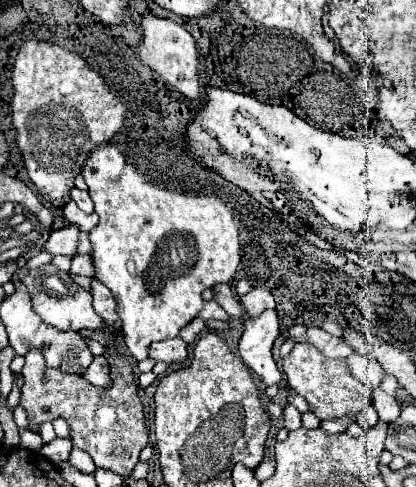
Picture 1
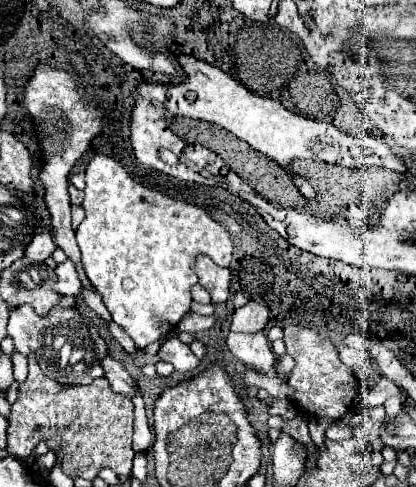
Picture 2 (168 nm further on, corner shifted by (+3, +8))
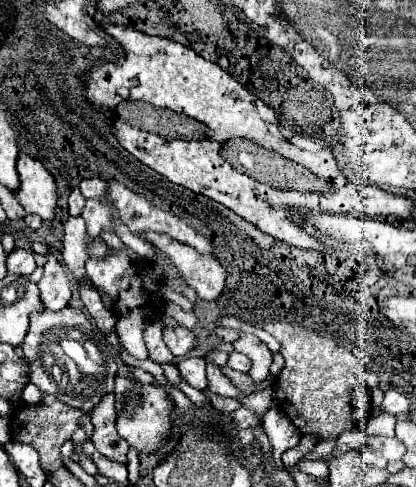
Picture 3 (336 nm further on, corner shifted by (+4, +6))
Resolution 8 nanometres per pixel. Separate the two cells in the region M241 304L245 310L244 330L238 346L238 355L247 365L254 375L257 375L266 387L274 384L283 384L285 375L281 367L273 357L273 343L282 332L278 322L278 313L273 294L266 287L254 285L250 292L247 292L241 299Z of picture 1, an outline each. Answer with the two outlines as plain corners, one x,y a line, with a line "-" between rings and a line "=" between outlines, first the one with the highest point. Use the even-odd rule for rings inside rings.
254,285
252,290
247,292
240,300
245,310
245,318
257,317
265,310
276,309
272,292
260,285
=
268,309
257,317
245,318
238,355
266,387
283,384
285,375
273,357
273,343
282,332
277,309

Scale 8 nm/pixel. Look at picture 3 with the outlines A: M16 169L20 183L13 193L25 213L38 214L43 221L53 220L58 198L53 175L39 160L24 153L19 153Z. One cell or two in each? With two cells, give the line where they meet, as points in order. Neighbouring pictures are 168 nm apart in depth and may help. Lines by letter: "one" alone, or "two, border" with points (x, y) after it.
A: one

